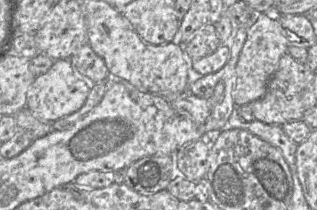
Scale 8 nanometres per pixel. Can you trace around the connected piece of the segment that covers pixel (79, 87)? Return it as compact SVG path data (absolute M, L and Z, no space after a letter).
M58 59L47 72L35 77L27 92L26 107L40 119L53 123L79 110L95 84L83 79L74 70L70 59Z

